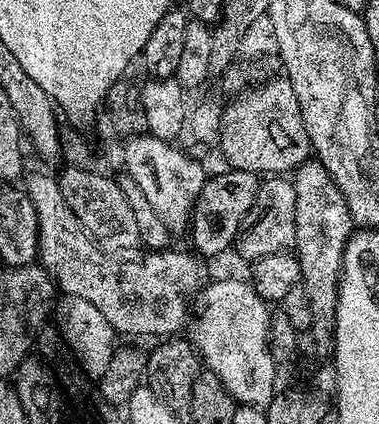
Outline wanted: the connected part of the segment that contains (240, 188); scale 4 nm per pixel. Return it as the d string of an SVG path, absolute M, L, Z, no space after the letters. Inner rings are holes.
M225 168L222 174L206 177L201 195L193 206L191 219L191 235L193 234L192 249L200 255L221 254L232 247L241 233L241 225L249 210L257 199L259 182L256 177L249 175L246 170Z

